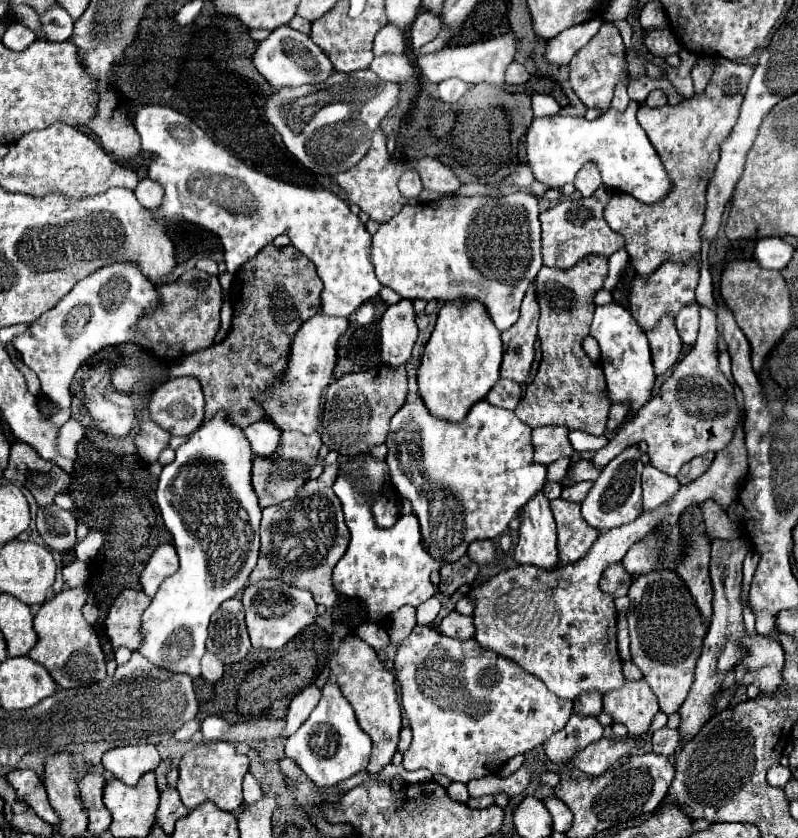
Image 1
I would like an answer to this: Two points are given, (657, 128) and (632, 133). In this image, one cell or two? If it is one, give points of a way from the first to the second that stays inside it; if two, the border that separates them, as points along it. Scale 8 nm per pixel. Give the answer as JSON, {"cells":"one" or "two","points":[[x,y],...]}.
{"cells":"two","points":[[672,181],[671,178],[668,178],[667,170],[659,154],[655,151],[647,134],[637,121],[636,114],[641,103]]}

